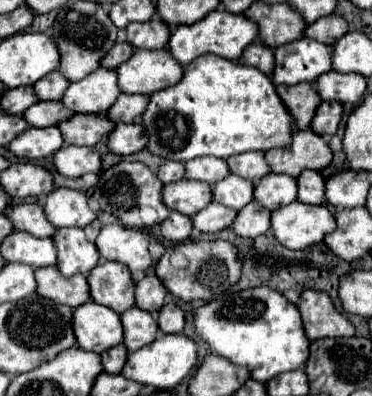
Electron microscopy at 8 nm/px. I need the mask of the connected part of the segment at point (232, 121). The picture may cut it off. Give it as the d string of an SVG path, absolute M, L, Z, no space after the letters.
M203 54L195 58L183 70L183 78L159 92L149 96L149 106L139 118L141 126L145 126L145 134L149 142L153 142L153 154L161 158L169 158L175 162L187 162L197 156L215 156L229 158L233 154L261 150L267 152L277 146L287 146L291 142L291 134L295 132L293 118L283 106L281 98L275 92L275 86L269 76L259 72L253 66L243 66L233 60L225 60L215 54Z

